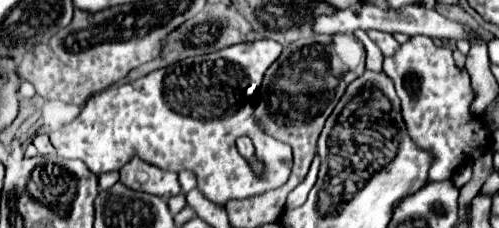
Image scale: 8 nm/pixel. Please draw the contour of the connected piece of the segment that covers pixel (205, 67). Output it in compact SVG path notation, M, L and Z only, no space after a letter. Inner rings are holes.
M255 40L249 44L243 42L213 54L203 54L203 56L181 60L177 64L169 64L135 82L113 86L109 90L91 96L85 102L81 114L73 122L51 132L49 134L51 144L59 156L83 160L93 174L119 170L133 156L139 156L141 160L171 172L191 170L197 174L199 190L217 204L227 204L229 200L245 200L251 196L265 194L269 190L283 186L293 166L291 146L267 136L261 128L255 126L255 118L253 118L251 98L259 88L265 70L275 62L279 54L281 54L281 44L275 40ZM239 136L249 136L253 140L259 160L263 160L267 166L265 178L257 178L251 166L247 164L247 160L237 152L235 140Z

